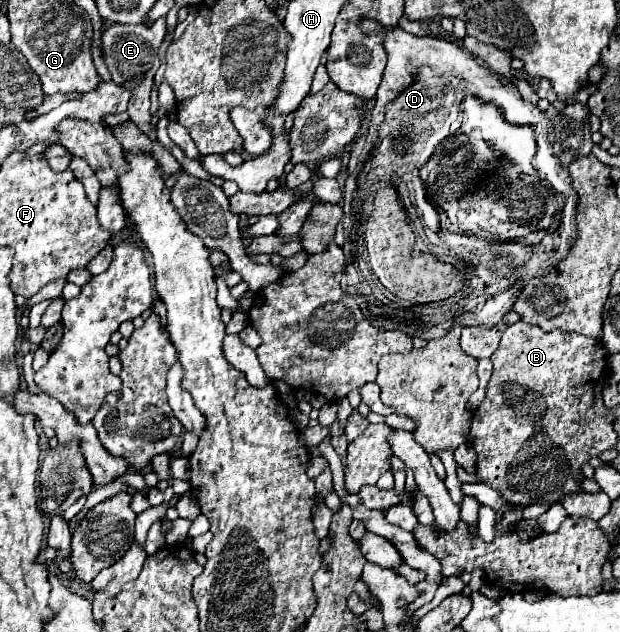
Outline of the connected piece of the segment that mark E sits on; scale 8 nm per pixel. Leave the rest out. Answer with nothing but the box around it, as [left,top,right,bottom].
[101,16,165,140]

